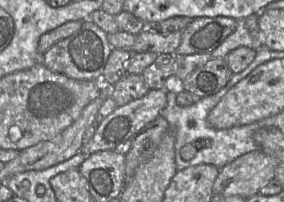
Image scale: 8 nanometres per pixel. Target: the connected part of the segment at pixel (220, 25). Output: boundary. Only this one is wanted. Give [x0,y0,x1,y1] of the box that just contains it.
[176,17,236,55]

